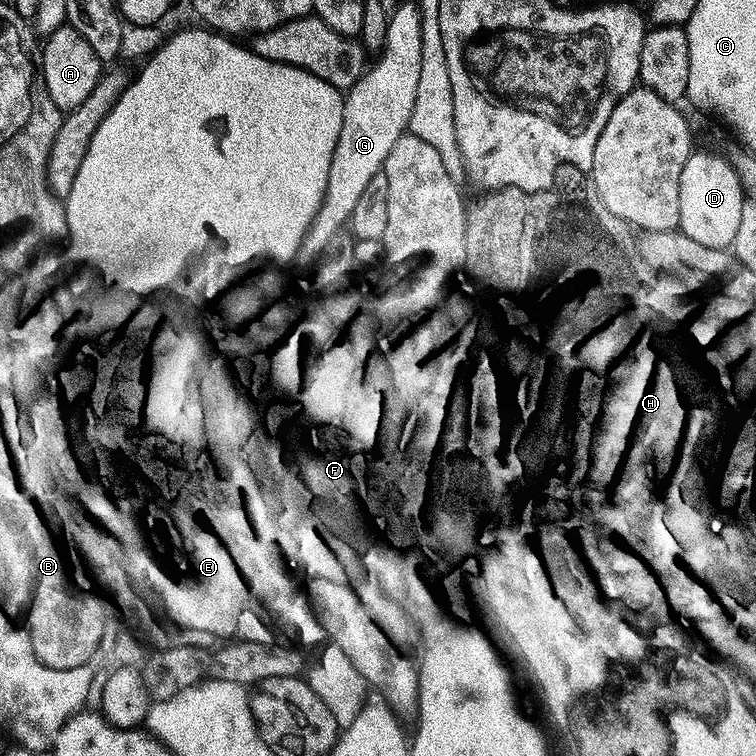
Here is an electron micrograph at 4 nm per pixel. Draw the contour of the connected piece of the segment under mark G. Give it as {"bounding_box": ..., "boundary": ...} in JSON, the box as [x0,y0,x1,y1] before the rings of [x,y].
{"bounding_box":[304,3,422,254],"boundary":[[[415,3],[400,4],[396,9],[391,9],[386,42],[373,60],[376,61],[373,64],[371,61],[370,67],[360,77],[359,82],[343,93],[342,130],[338,134],[338,146],[334,146],[334,158],[330,162],[330,178],[326,180],[326,194],[322,198],[322,206],[304,236],[305,253],[319,254],[326,242],[347,225],[370,178],[384,171],[384,163],[386,158],[390,158],[390,150],[394,150],[394,142],[398,142],[398,138],[409,131],[408,120],[414,114],[414,98],[418,98],[418,77],[422,71],[422,18]]]}

